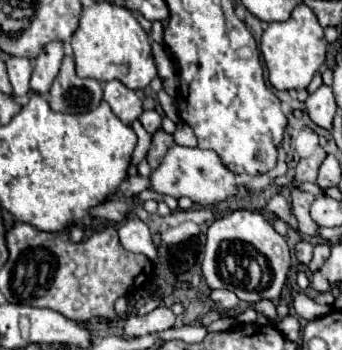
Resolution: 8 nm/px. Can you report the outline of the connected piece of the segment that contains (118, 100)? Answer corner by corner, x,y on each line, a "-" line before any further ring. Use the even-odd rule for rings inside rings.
111,80
105,84
105,96
103,100
111,106
113,114
125,122
125,124
133,124
133,120
139,118
139,114
143,112
143,102
137,96
137,92
129,90
125,84
121,84
119,80

